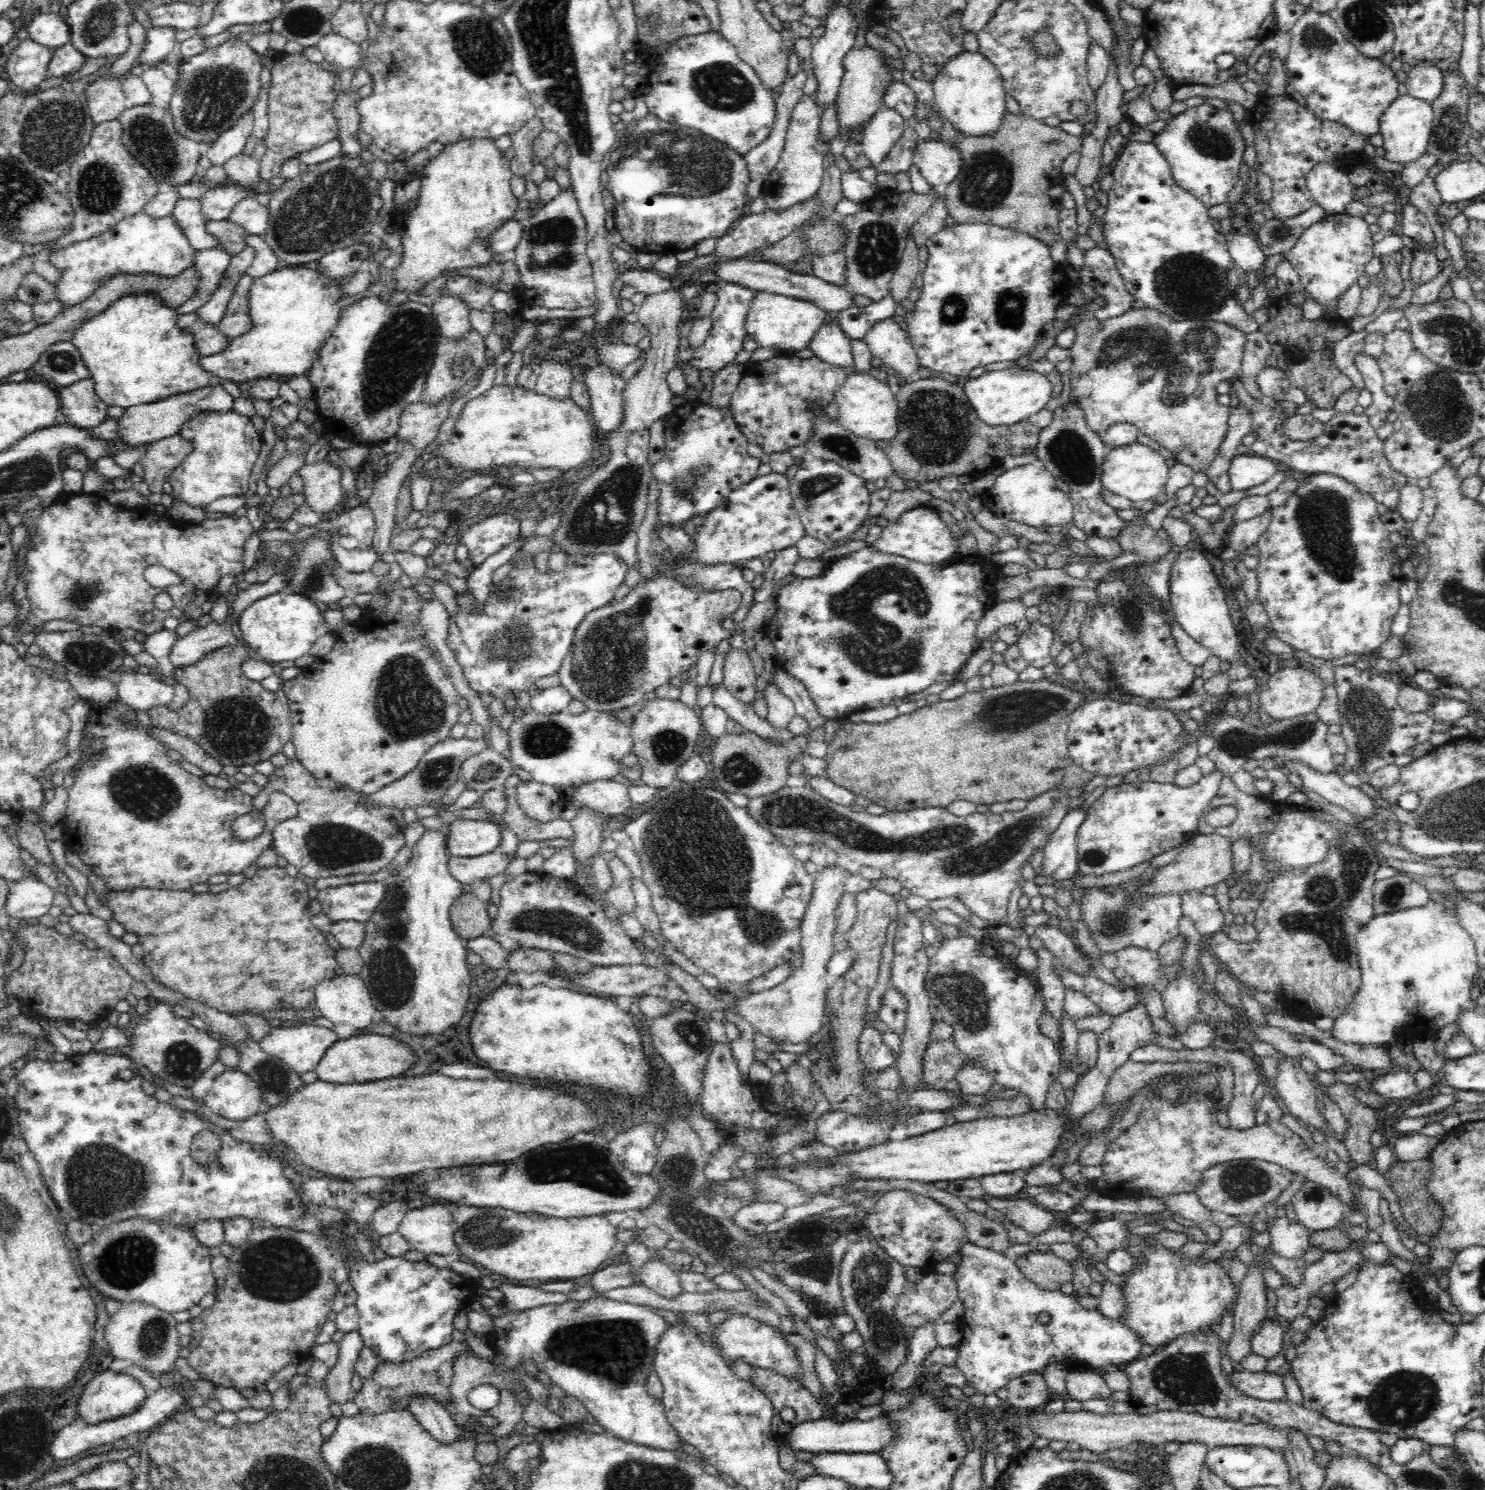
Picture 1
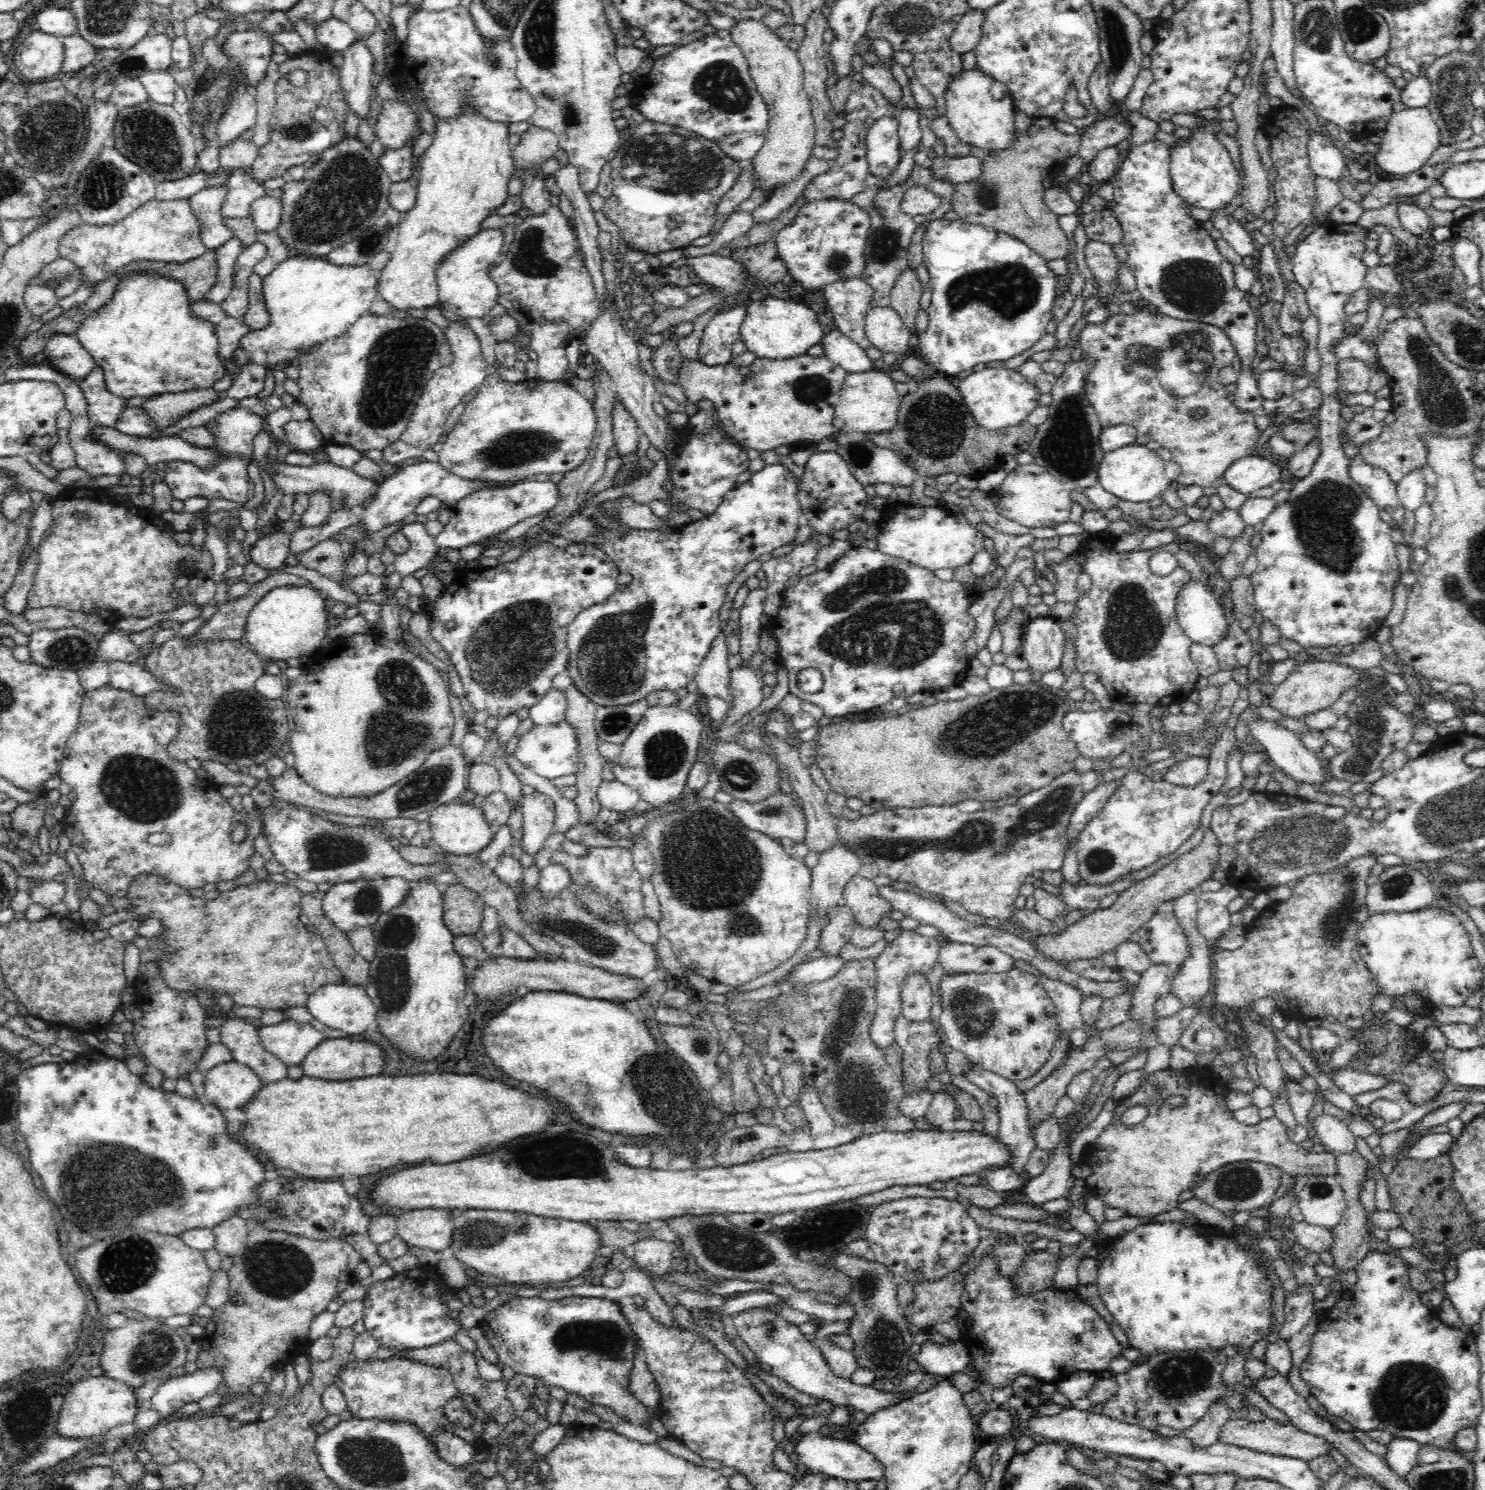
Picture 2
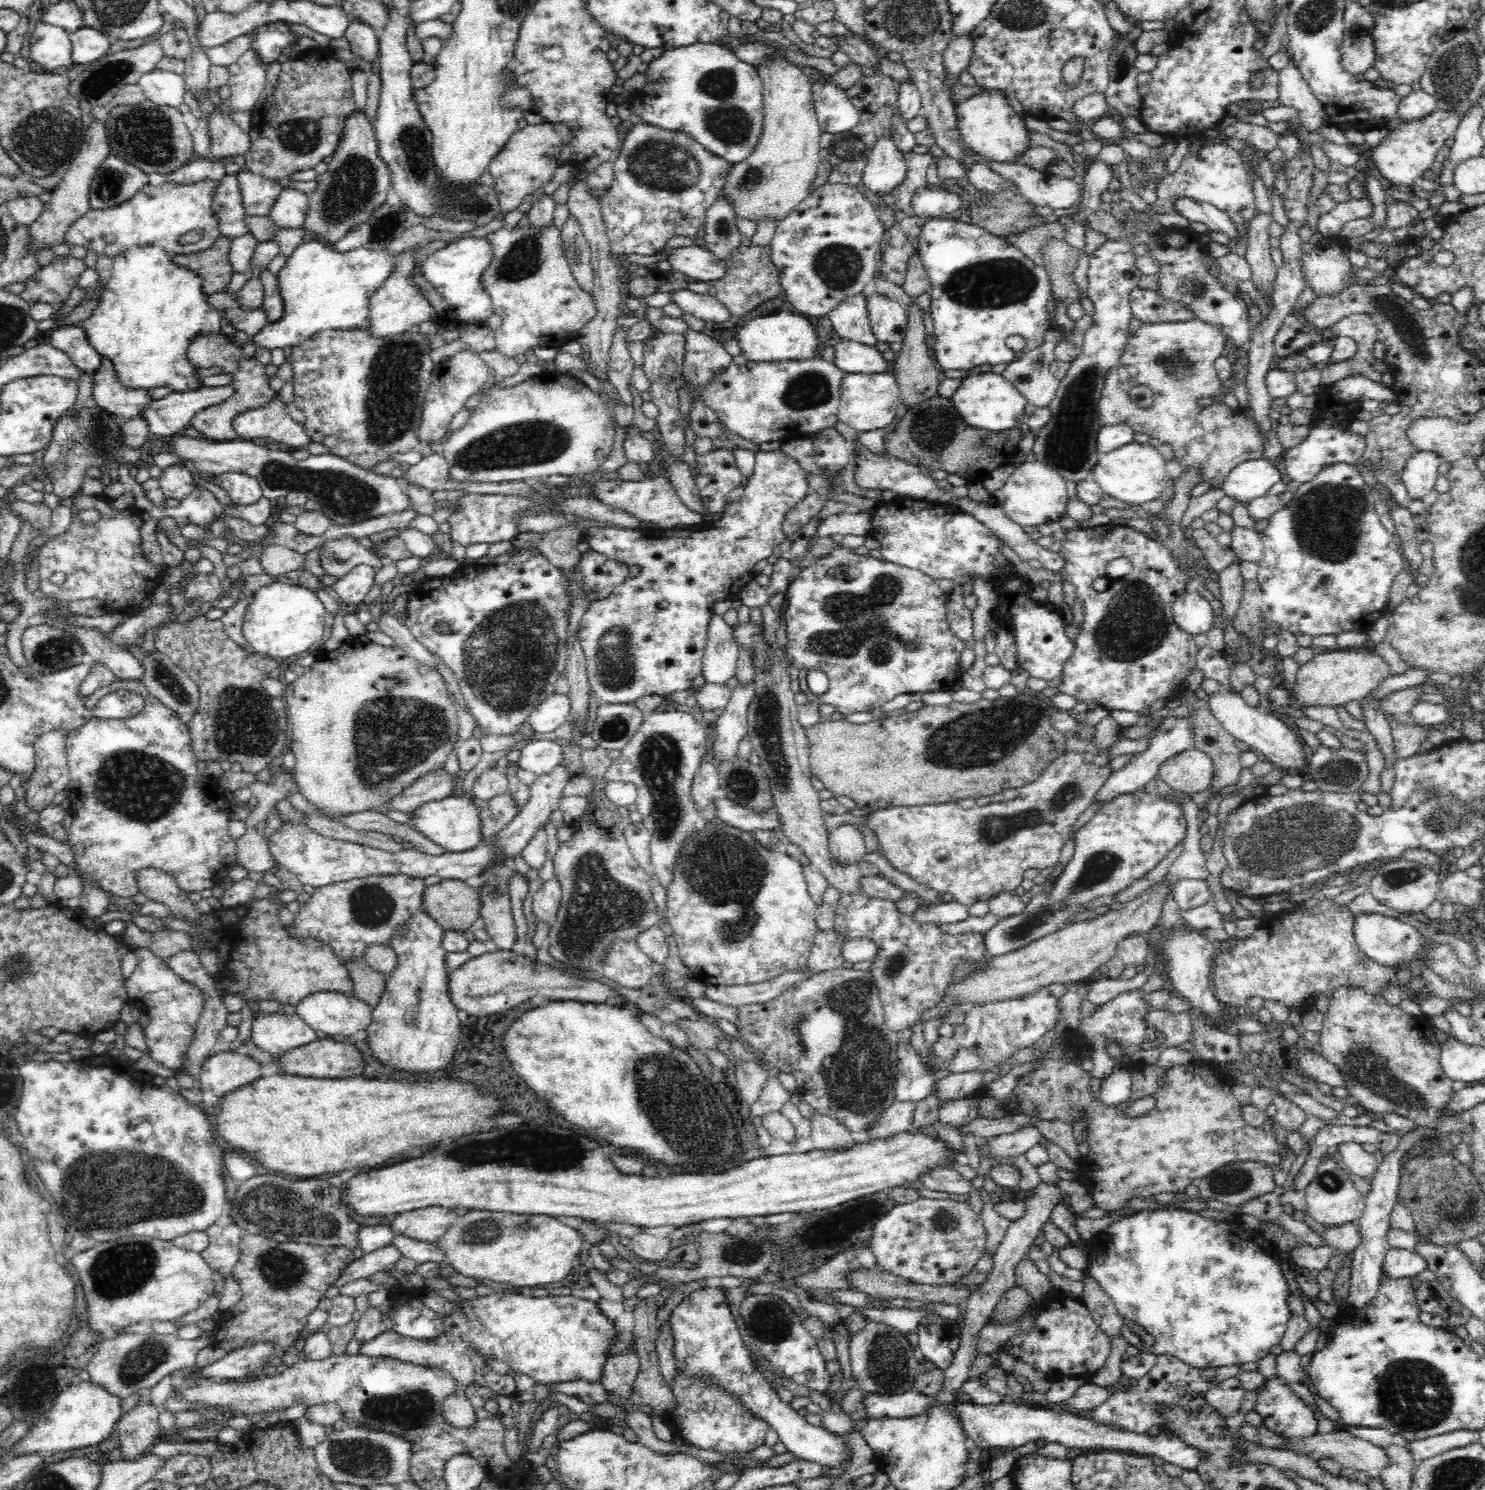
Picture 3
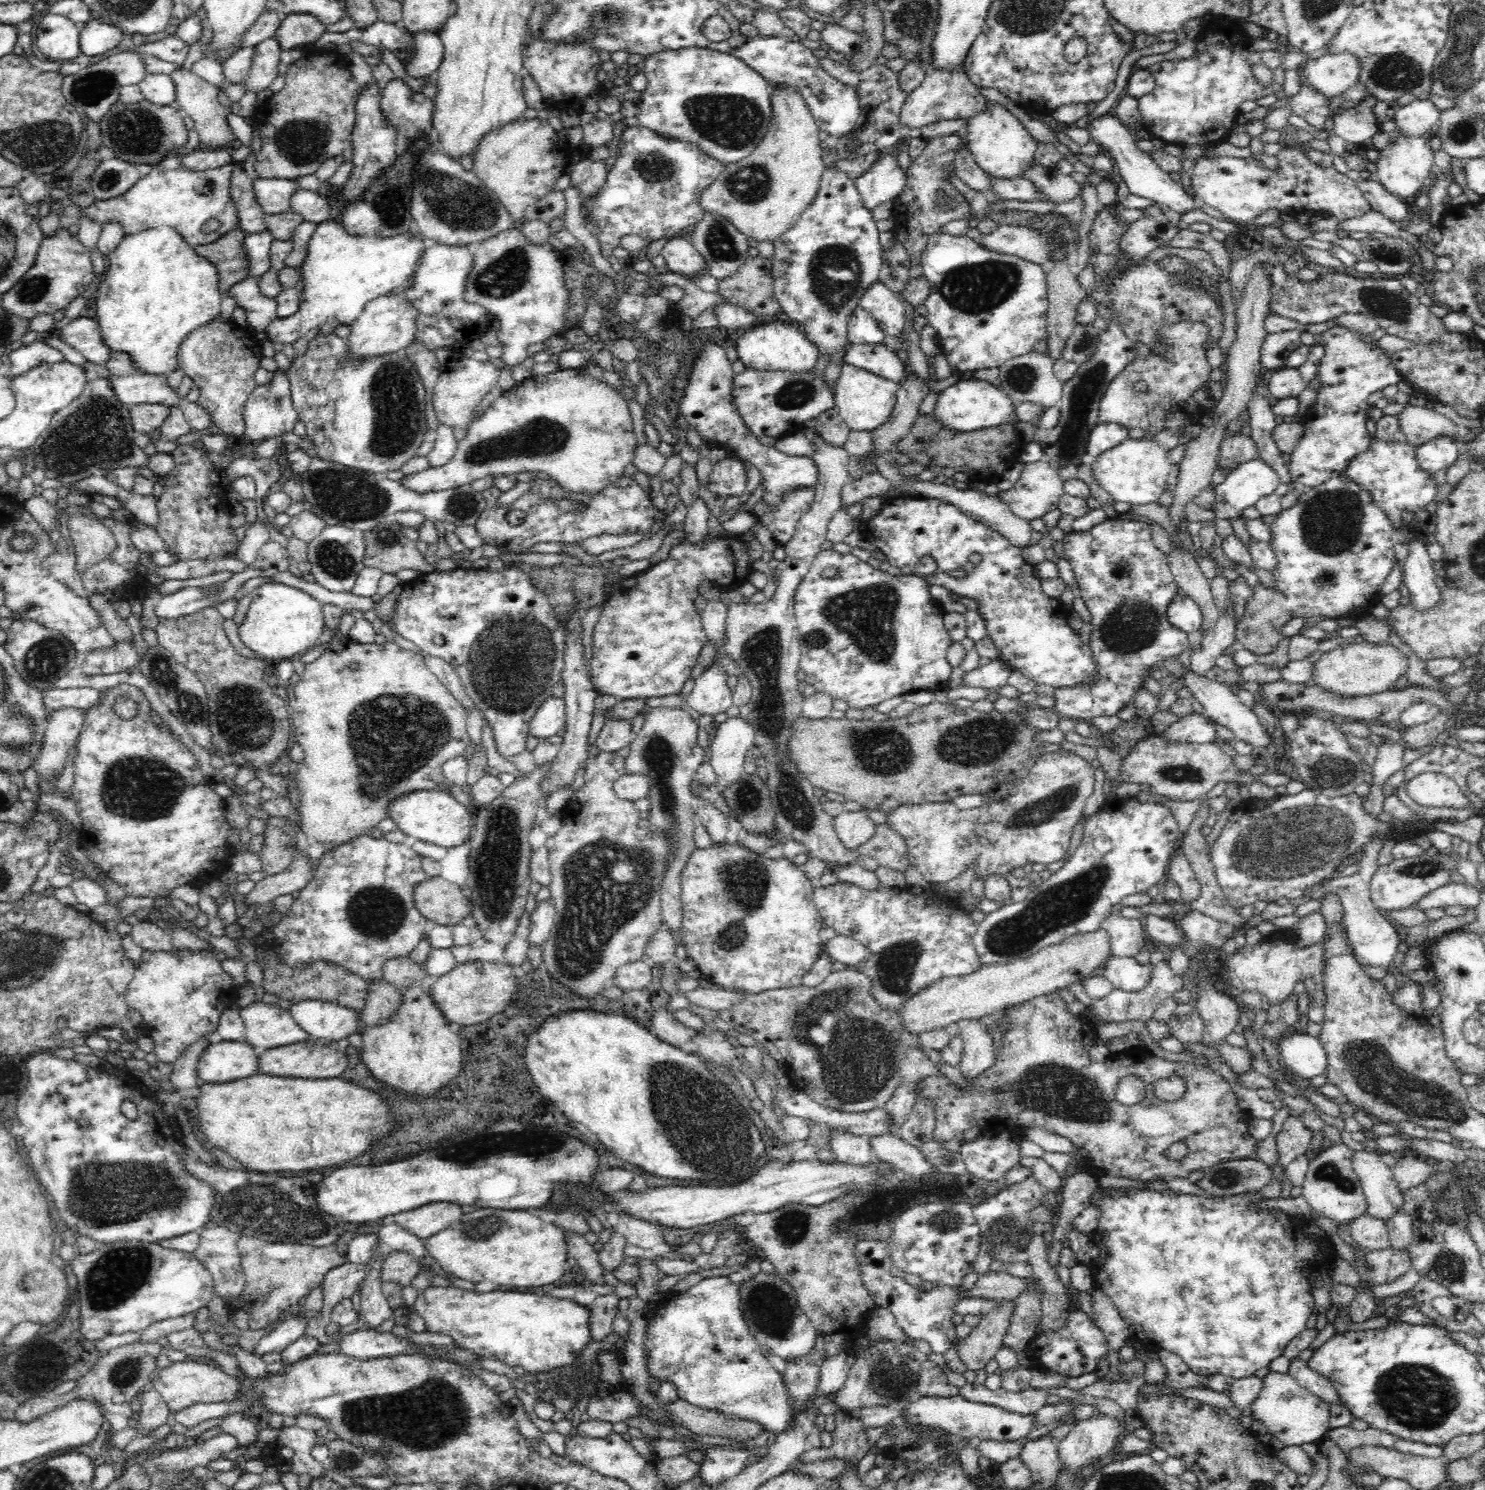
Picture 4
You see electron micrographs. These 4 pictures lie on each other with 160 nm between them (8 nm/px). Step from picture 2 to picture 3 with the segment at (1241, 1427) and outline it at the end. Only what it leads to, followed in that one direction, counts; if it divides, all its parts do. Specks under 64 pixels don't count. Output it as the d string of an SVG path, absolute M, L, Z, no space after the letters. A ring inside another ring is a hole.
M1261 1425L1258 1429L1259 1442L1258 1445L1263 1448L1272 1448L1274 1450L1292 1450L1297 1454L1304 1454L1313 1460L1318 1461L1322 1458L1334 1460L1342 1465L1343 1468L1351 1468L1356 1471L1368 1471L1372 1474L1379 1474L1382 1470L1386 1469L1390 1463L1387 1451L1361 1440L1347 1431L1340 1429L1340 1431L1333 1431L1329 1434L1316 1434L1315 1436L1305 1437L1304 1439L1286 1439L1278 1433L1266 1429Z

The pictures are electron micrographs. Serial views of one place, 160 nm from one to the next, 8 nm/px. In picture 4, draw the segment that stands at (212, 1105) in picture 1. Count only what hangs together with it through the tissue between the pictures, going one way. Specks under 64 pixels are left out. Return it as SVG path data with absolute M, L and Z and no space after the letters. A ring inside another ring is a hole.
M215 1039L201 1052L198 1077L206 1084L228 1084L259 1073L259 1057L244 1039Z

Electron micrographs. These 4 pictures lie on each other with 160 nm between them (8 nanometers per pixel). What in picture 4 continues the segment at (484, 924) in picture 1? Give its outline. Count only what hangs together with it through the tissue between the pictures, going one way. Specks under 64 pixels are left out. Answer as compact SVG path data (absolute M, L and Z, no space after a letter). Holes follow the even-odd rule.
M433 876L423 880L413 892L413 899L420 914L437 925L456 926L471 914L473 904L467 889Z

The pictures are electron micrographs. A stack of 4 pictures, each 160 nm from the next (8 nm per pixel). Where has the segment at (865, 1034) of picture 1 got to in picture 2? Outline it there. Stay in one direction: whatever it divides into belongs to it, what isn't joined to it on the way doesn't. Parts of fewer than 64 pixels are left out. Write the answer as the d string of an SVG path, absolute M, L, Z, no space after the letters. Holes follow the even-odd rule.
M889 914L878 921L876 929L884 930L885 932L892 930L895 933L892 944L874 959L877 971L875 1000L878 1007L870 1027L870 1039L872 1039L872 1044L876 1045L876 1047L885 1050L895 1040L894 1022L896 1022L896 1018L903 1015L902 984L904 984L905 979L909 975L924 975L927 978L935 964L939 962L941 948L945 944L949 944L950 941L939 942L936 937L926 938L926 936L915 932L914 929L904 930L896 920L892 920Z

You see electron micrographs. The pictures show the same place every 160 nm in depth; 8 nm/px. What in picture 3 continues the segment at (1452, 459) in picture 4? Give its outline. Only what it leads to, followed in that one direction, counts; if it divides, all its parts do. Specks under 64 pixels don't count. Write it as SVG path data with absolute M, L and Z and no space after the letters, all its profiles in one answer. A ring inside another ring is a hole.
M1418 451L1412 456L1402 474L1409 500L1420 500L1434 490L1442 464L1441 457L1434 452Z

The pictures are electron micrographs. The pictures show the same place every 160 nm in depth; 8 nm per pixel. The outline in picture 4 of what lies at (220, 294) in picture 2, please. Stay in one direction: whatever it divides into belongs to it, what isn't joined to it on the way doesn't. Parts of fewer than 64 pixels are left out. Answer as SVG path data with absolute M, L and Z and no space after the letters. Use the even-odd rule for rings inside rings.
M268 230L246 235L244 243L248 258L248 275L261 277L268 272L273 240L274 237L272 237L272 233Z

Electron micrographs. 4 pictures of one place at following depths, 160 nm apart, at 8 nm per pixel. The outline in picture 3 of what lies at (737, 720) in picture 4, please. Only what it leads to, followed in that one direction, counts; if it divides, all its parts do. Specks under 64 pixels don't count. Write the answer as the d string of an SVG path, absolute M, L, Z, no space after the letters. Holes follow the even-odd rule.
M753 682L738 684L724 712L714 722L715 735L712 745L714 760L732 762L738 754L738 744L749 732L747 708L754 696Z

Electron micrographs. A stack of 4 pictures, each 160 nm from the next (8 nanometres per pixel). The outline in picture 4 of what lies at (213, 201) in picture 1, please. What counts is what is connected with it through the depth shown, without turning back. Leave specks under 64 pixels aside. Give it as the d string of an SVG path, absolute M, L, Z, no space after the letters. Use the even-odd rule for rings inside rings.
M266 179L252 180L256 202L264 214L278 214L290 211L290 196L300 189L298 181L294 179Z

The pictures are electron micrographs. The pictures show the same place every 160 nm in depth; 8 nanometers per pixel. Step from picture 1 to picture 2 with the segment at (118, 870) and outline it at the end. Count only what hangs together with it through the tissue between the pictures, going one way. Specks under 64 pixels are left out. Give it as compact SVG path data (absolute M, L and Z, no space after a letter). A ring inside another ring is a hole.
M112 686L98 688L96 690L85 691L85 695L80 706L80 716L77 730L68 738L67 747L64 751L64 759L61 760L58 772L61 780L71 786L71 790L76 792L73 803L66 808L67 813L63 818L63 832L71 840L71 850L76 853L78 862L84 871L83 878L90 883L91 888L98 888L109 896L126 897L126 892L135 876L144 873L152 873L164 877L168 881L177 884L180 888L189 891L192 888L200 888L204 884L217 884L218 882L233 881L237 876L246 872L249 868L249 858L256 852L253 847L253 840L263 832L263 821L260 821L259 814L262 810L255 805L249 813L235 811L230 807L228 799L222 797L218 787L211 781L199 779L194 769L188 767L185 762L180 762L168 753L168 744L176 739L180 731L180 712L178 711L156 711L146 705L143 696L138 696L130 691L124 691ZM238 822L245 823L247 835L239 843L232 841L230 832L232 826Z

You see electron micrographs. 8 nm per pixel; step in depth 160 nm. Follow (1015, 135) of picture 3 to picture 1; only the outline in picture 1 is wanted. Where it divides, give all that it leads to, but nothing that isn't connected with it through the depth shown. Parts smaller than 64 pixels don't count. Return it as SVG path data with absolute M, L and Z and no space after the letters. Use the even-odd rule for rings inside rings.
M962 52L948 60L931 81L936 107L956 131L966 136L988 136L1002 125L1006 109L1006 91L1000 71L980 52Z

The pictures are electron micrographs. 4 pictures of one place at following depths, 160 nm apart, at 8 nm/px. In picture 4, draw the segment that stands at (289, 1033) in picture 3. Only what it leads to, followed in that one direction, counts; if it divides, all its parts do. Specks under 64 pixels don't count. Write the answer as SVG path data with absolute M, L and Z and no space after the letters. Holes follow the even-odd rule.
M254 1001L240 1009L245 1025L243 1039L252 1045L258 1056L268 1049L309 1039L289 1010L282 1010L278 1005Z

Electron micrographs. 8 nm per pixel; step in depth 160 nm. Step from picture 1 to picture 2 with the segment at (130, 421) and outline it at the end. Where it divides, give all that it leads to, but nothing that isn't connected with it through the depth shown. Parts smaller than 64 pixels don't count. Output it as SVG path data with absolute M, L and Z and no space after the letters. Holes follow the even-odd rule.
M214 387L196 390L184 390L184 392L170 392L149 398L141 404L142 409L152 417L154 430L168 428L180 417L186 416L188 412L201 406L222 400L217 395Z

